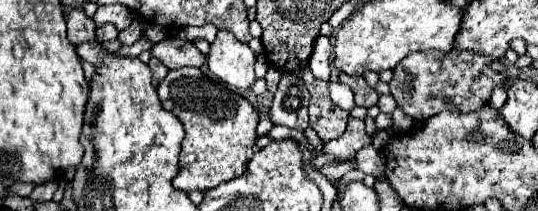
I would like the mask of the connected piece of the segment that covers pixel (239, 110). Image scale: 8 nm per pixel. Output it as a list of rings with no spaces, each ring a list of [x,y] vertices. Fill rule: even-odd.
[[[181,67],[167,73],[157,87],[163,109],[175,113],[185,125],[185,139],[179,153],[179,173],[173,187],[181,191],[205,191],[231,181],[247,169],[257,139],[259,115],[251,103],[231,91],[221,79],[209,77],[201,69]]]

